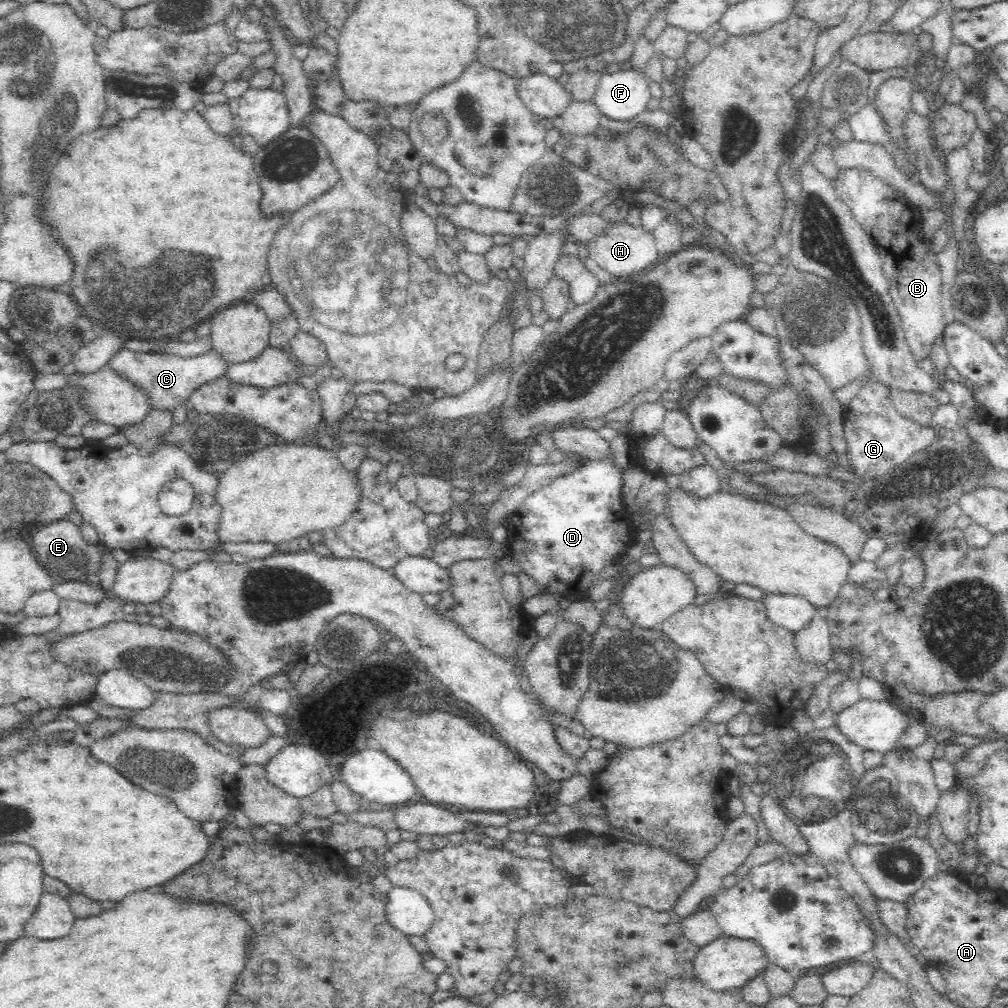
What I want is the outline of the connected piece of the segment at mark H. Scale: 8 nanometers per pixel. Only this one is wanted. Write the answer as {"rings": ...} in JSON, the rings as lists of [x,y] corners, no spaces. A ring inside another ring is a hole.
{"rings":[[[626,222],[610,225],[601,235],[587,241],[586,247],[590,258],[596,261],[601,269],[618,279],[626,279],[634,273],[652,270],[663,259],[658,253],[653,233]]]}

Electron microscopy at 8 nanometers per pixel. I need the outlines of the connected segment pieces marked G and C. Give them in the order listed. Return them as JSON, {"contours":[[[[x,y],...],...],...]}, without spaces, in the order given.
{"contours":[[[[875,379],[868,381],[858,391],[858,394],[850,400],[849,404],[844,406],[843,429],[845,432],[845,442],[847,443],[847,458],[853,469],[852,473],[855,473],[855,476],[864,478],[864,481],[876,477],[883,478],[885,474],[897,471],[906,460],[910,460],[914,454],[934,444],[934,441],[939,438],[931,426],[922,426],[912,419],[901,416],[895,410],[892,401],[890,401],[888,387]]],[[[122,349],[115,354],[109,365],[120,376],[125,376],[138,386],[145,388],[145,391],[150,394],[150,401],[154,403],[154,409],[167,408],[173,411],[178,406],[186,404],[198,386],[226,376],[231,364],[230,360],[226,360],[215,349],[210,349],[200,356],[180,356],[160,351],[134,352]]]]}

